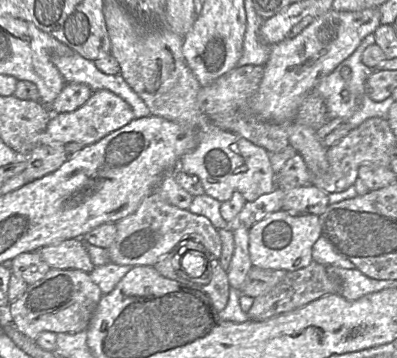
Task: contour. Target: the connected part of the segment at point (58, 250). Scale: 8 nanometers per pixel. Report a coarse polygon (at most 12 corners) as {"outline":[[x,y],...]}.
{"outline":[[82,238],[35,252],[53,269],[95,267]]}

